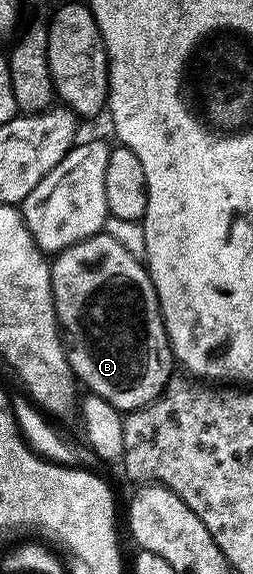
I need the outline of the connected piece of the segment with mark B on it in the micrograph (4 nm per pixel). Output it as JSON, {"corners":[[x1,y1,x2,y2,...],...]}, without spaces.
{"corners":[[103,232,53,255,50,279,58,328,62,332,68,364,75,379,89,393,102,397,121,412,139,410,160,398,175,373,176,363,160,313,156,288,140,259]]}

